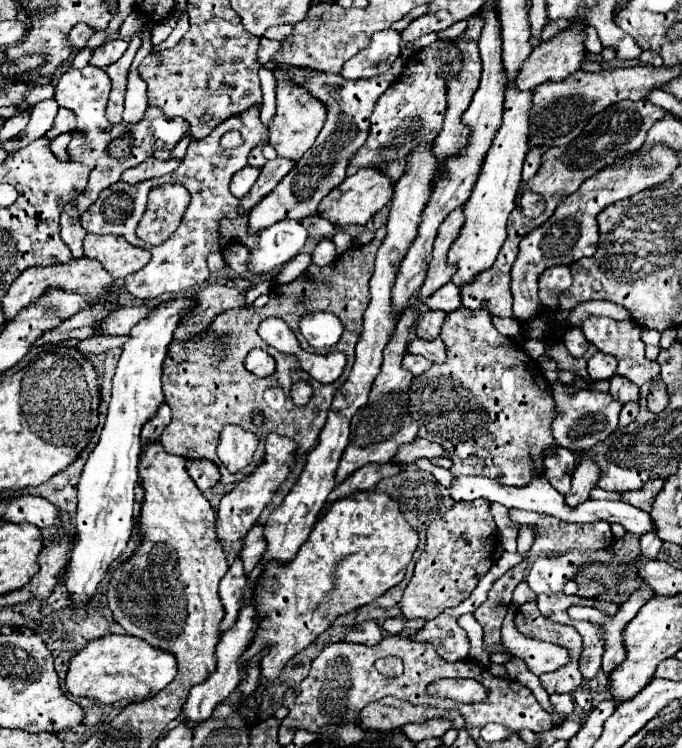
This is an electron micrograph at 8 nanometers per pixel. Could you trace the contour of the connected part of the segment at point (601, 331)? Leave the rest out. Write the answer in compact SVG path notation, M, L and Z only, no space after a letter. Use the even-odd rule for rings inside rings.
M588 317L582 323L582 331L588 339L588 343L592 343L598 351L612 355L618 359L618 375L634 381L638 387L648 383L648 381L656 381L658 379L658 363L654 361L654 373L650 373L650 361L644 355L644 341L640 339L640 327L634 321L614 321L608 317Z

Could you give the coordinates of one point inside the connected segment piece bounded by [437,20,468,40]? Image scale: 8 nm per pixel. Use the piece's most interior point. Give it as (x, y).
(458, 28)

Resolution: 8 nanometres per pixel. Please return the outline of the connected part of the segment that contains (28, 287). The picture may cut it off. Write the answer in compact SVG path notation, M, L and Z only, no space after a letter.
M88 257L72 259L70 265L52 265L50 269L26 269L22 277L16 277L14 285L10 285L6 297L2 297L2 313L4 321L12 321L24 307L38 301L48 289L62 289L62 291L74 291L90 299L90 305L104 305L118 297L118 283L116 279L104 271L104 267L98 261L92 261Z

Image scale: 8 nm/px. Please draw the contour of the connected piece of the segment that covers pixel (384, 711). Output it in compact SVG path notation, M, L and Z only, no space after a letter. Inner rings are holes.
M384 697L376 703L370 703L364 707L364 711L360 713L360 725L364 729L376 729L376 731L392 731L392 729L400 729L406 723L426 723L430 719L454 719L456 721L456 729L460 729L464 725L464 717L460 715L460 711L440 711L436 707L428 707L428 705L412 705L406 703L402 699L394 699L394 697Z

